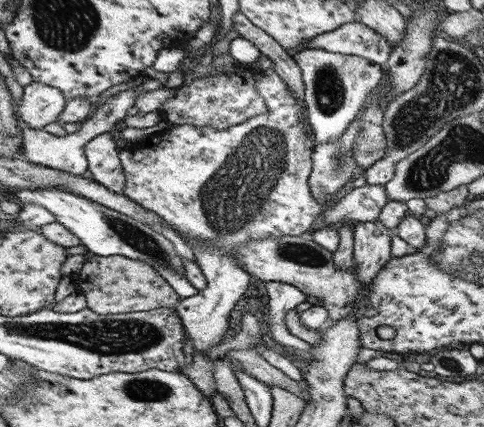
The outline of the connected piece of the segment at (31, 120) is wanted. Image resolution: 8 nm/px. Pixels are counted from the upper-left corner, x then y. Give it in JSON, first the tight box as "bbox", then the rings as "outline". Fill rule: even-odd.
{"bbox":[17,81,67,130],"outline":[[[32,81],[23,91],[17,113],[31,129],[43,130],[45,125],[56,122],[67,104],[67,99],[59,89],[39,81]]]}

